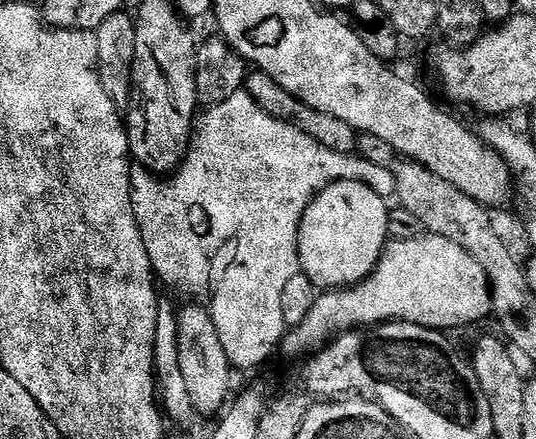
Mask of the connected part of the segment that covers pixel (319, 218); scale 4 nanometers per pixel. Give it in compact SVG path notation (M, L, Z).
M362 179L337 181L329 185L305 209L303 220L299 226L299 269L302 274L313 281L316 289L342 289L352 287L354 283L367 279L373 273L381 253L389 242L387 235L388 200L382 199Z

